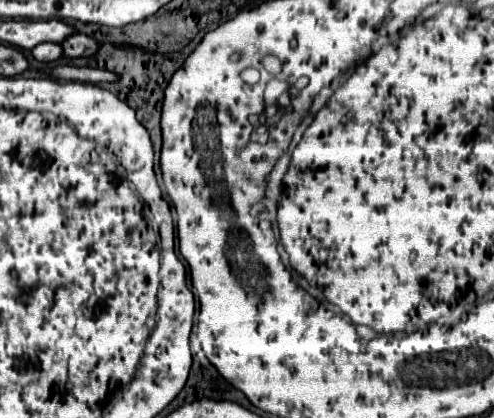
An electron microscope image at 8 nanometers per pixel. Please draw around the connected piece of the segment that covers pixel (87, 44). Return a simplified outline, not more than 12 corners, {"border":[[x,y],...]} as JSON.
{"border":[[76,33],[62,43],[66,57],[92,57],[100,43]]}

